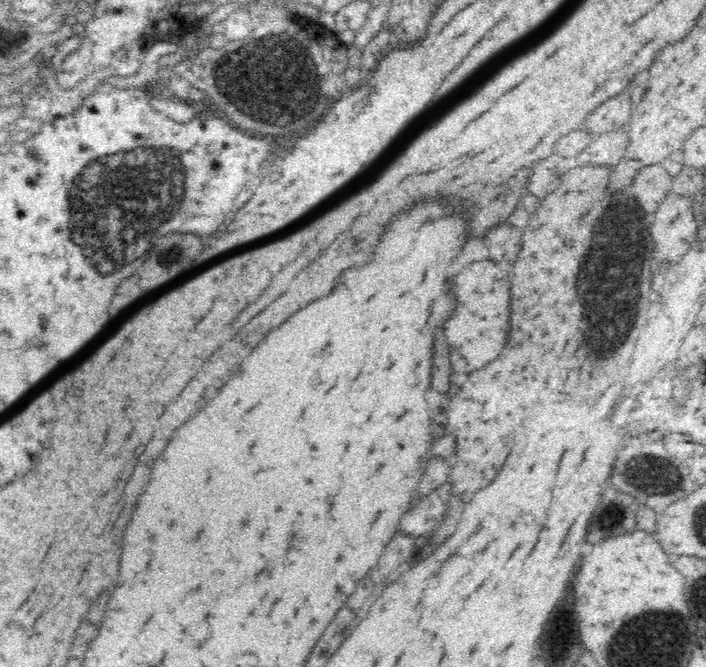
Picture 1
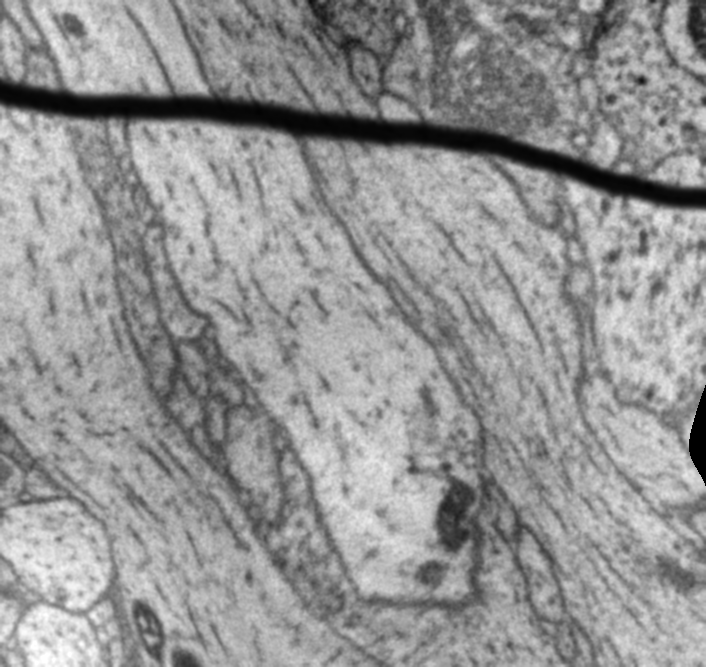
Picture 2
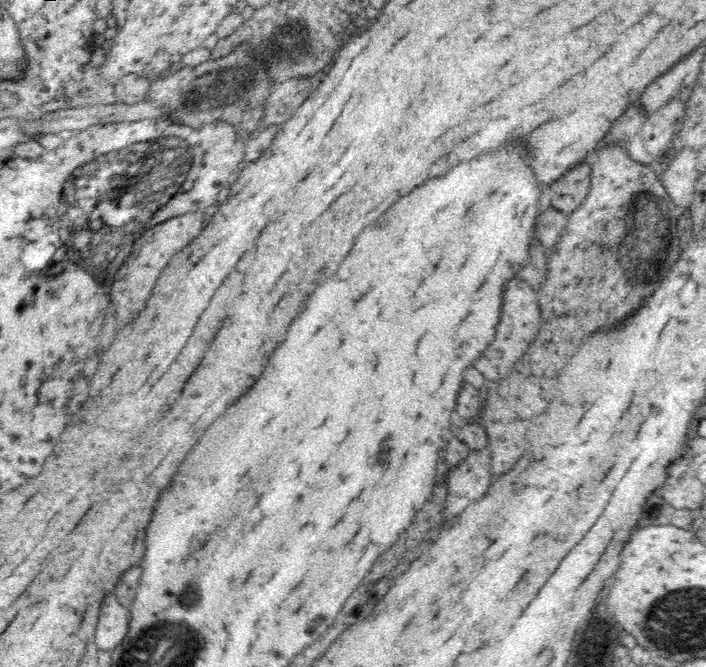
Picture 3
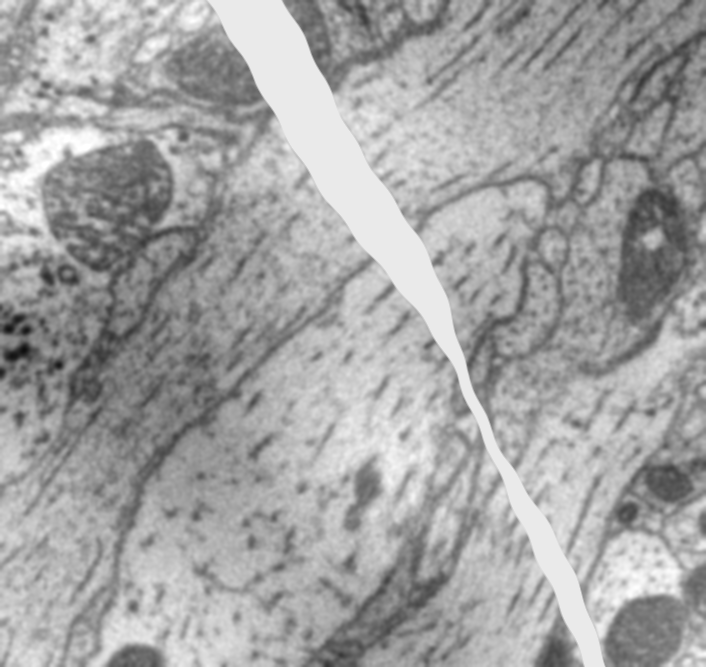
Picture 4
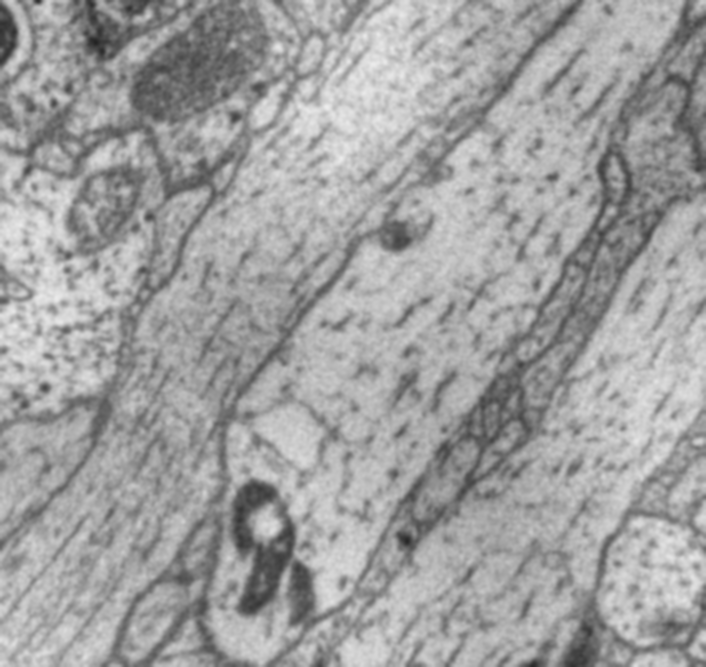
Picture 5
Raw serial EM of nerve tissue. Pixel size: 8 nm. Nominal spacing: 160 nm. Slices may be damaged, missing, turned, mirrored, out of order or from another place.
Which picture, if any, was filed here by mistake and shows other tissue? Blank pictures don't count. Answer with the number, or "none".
none

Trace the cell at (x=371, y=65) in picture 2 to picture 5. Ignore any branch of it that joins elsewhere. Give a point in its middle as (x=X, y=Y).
(x=311, y=51)

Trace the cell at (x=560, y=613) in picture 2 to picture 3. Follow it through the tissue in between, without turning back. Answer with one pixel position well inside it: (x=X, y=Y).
(x=114, y=620)

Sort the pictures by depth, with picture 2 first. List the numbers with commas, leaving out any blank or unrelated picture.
2, 5, 3, 4, 1

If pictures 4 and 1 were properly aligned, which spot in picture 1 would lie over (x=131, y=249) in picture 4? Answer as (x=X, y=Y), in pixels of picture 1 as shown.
(x=141, y=259)

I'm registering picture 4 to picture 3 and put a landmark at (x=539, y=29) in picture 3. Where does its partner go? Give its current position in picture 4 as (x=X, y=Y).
(x=550, y=33)

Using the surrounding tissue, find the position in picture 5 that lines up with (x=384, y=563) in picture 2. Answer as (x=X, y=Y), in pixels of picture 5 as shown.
(x=334, y=558)

